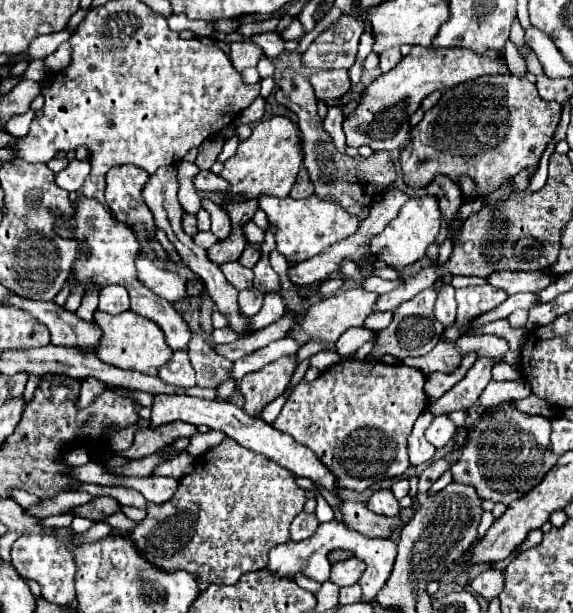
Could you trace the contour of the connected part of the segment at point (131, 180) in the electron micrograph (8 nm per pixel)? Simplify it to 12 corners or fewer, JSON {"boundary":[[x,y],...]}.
{"boundary":[[134,165],[106,175],[106,203],[118,221],[146,227],[158,265],[198,279],[174,263],[156,239],[154,217],[142,201],[150,175]]}

